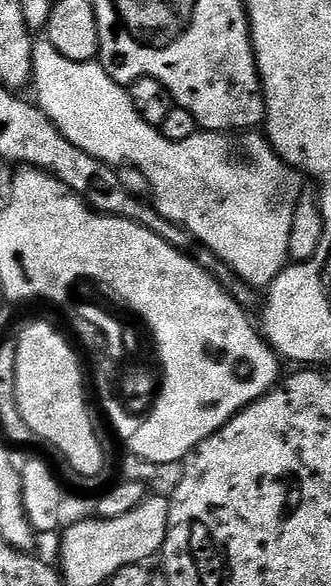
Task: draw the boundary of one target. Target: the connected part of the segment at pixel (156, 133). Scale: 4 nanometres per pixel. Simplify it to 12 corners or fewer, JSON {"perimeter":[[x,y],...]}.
{"perimeter":[[33,45],[35,103],[242,280],[289,260],[298,173],[260,131],[171,142],[100,63]]}

